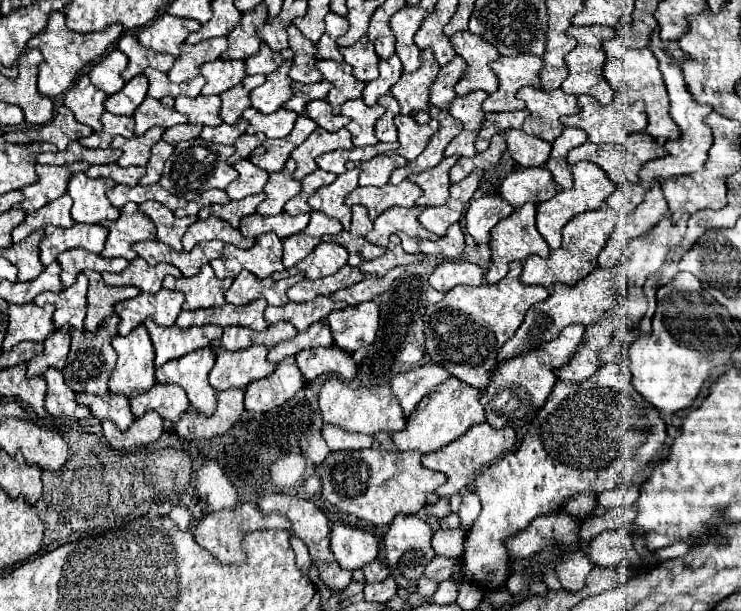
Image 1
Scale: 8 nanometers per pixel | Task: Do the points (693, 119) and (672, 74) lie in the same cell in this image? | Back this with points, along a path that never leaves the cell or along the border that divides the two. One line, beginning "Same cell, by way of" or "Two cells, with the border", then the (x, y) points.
Same cell, by way of (691, 110)

